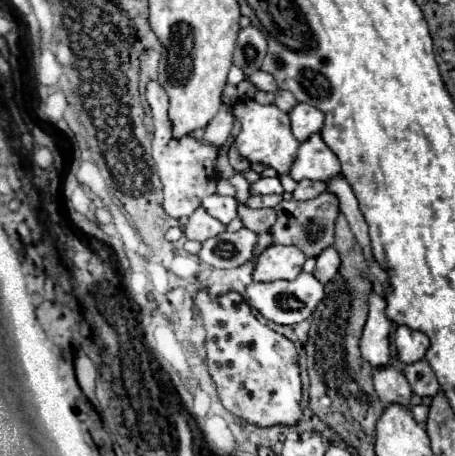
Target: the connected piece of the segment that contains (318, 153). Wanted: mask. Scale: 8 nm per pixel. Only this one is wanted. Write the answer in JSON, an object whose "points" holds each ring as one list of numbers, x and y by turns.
{"points":[[316,135,298,147,298,155,290,167,290,177,294,181,312,179,328,183,330,179,344,177,344,173,336,153,332,153,332,149,322,141,322,137]]}

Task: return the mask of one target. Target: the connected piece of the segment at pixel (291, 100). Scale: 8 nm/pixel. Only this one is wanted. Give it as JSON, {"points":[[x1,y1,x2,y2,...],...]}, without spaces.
{"points":[[284,89,276,91,276,107,278,107,280,111,290,113,296,105,298,105,298,101,296,101,296,97,292,97,292,93,288,93,288,91,284,91]]}

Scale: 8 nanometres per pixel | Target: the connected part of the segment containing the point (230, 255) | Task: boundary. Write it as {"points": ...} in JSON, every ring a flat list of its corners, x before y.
{"points":[[242,227,236,233,224,231,208,241,202,243,202,251,198,257,218,269,236,269,248,263,256,253,256,243,258,235,252,233,250,229]]}

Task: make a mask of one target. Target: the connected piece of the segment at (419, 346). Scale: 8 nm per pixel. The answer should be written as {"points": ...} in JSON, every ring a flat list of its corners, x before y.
{"points":[[400,325,396,329,396,347,398,347,398,359,404,365,412,365,416,361,422,361,426,357,426,351,430,347,428,337,424,337,424,333,420,331,412,331,406,325]]}

